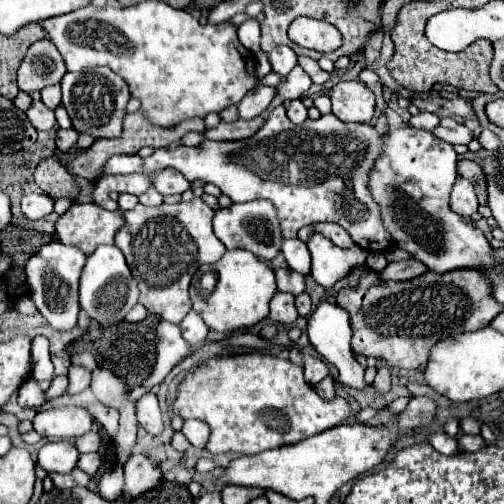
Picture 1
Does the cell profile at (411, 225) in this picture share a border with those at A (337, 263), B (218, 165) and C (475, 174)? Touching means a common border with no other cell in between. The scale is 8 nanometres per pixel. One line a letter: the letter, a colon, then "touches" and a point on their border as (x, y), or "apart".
A: apart
B: touches (371, 195)
C: touches (456, 168)

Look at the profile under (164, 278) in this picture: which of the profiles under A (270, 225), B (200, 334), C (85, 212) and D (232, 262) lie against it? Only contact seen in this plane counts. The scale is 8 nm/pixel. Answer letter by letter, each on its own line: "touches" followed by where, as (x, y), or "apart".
A: touches (215, 233)
B: touches (185, 316)
C: touches (119, 227)
D: touches (196, 272)

